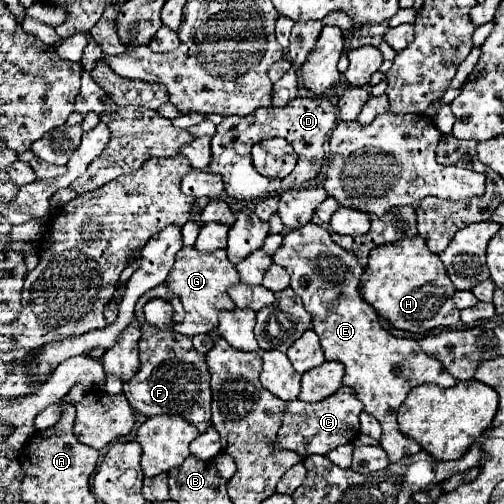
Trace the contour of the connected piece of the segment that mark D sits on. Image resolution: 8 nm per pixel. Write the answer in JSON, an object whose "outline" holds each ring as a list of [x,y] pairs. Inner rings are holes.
{"outline":[[[296,97],[286,107],[256,109],[256,113],[250,113],[248,117],[224,117],[222,123],[216,125],[216,135],[212,137],[210,171],[222,175],[224,189],[230,197],[244,199],[244,201],[264,199],[278,191],[300,187],[302,183],[314,179],[320,173],[324,155],[326,155],[324,143],[328,141],[334,127],[336,127],[336,107],[324,97]],[[268,137],[284,137],[300,155],[300,161],[294,173],[282,181],[262,177],[254,169],[250,159],[252,145]]]}

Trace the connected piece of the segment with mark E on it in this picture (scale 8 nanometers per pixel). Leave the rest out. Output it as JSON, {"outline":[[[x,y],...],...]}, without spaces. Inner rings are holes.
{"outline":[[[308,223],[302,229],[288,231],[284,235],[284,241],[280,245],[280,249],[272,255],[272,260],[278,265],[282,265],[288,275],[290,275],[290,287],[300,295],[304,309],[312,315],[312,329],[318,333],[322,347],[324,347],[324,355],[328,361],[340,361],[344,365],[344,385],[356,389],[358,399],[364,403],[364,411],[374,415],[378,419],[378,423],[382,425],[384,433],[380,439],[380,447],[386,451],[390,463],[400,461],[406,455],[414,455],[416,451],[416,443],[410,441],[406,435],[402,435],[398,431],[398,423],[396,423],[396,411],[402,405],[402,401],[406,399],[406,393],[416,387],[416,385],[424,385],[424,383],[436,383],[440,387],[452,387],[456,385],[456,379],[440,365],[440,361],[436,361],[434,357],[428,357],[418,341],[414,339],[400,339],[390,335],[378,321],[378,313],[372,309],[372,305],[368,305],[362,295],[360,295],[360,275],[364,273],[364,269],[358,265],[358,259],[348,253],[346,249],[342,249],[340,245],[336,245],[330,237],[330,233],[316,223]],[[322,277],[338,277],[338,283],[332,281],[324,281]]]}

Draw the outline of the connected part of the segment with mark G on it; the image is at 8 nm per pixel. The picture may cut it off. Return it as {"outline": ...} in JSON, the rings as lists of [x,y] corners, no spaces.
{"outline":[[[182,247],[180,253],[176,253],[176,263],[172,273],[168,273],[168,281],[164,281],[168,285],[168,289],[180,297],[186,317],[182,323],[178,323],[174,327],[176,333],[182,335],[202,335],[202,333],[210,333],[212,329],[218,327],[218,313],[222,309],[232,311],[236,305],[230,301],[226,289],[230,285],[236,285],[240,281],[238,273],[236,273],[236,265],[232,265],[226,257],[224,249],[216,249],[212,253],[200,253],[196,247]]]}

